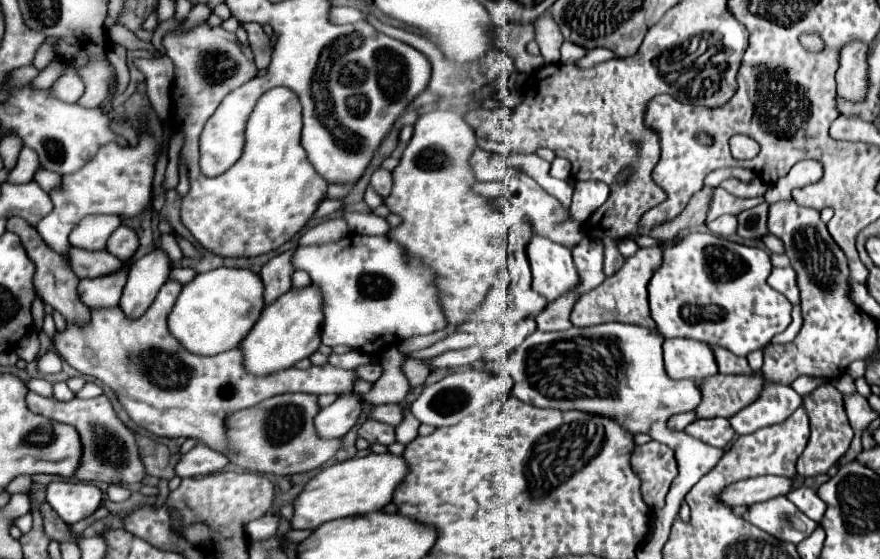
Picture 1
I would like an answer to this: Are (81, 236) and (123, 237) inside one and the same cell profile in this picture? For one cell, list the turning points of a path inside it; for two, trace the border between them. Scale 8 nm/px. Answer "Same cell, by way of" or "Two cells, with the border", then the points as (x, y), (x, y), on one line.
Two cells, with the border (106, 249), (107, 240), (111, 237), (111, 234), (115, 232), (115, 230), (119, 228), (120, 225), (123, 224)

